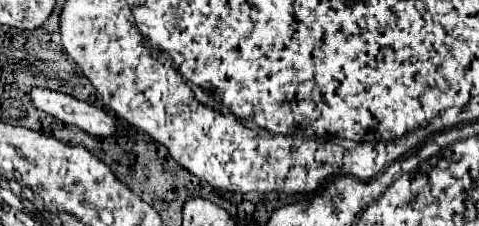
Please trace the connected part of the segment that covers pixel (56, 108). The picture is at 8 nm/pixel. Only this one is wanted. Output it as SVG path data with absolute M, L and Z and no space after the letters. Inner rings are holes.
M32 89L32 101L38 109L58 117L60 121L74 125L82 131L86 131L92 137L112 137L116 133L114 119L102 111L92 107L90 103L78 101L70 95L48 91L48 89Z

